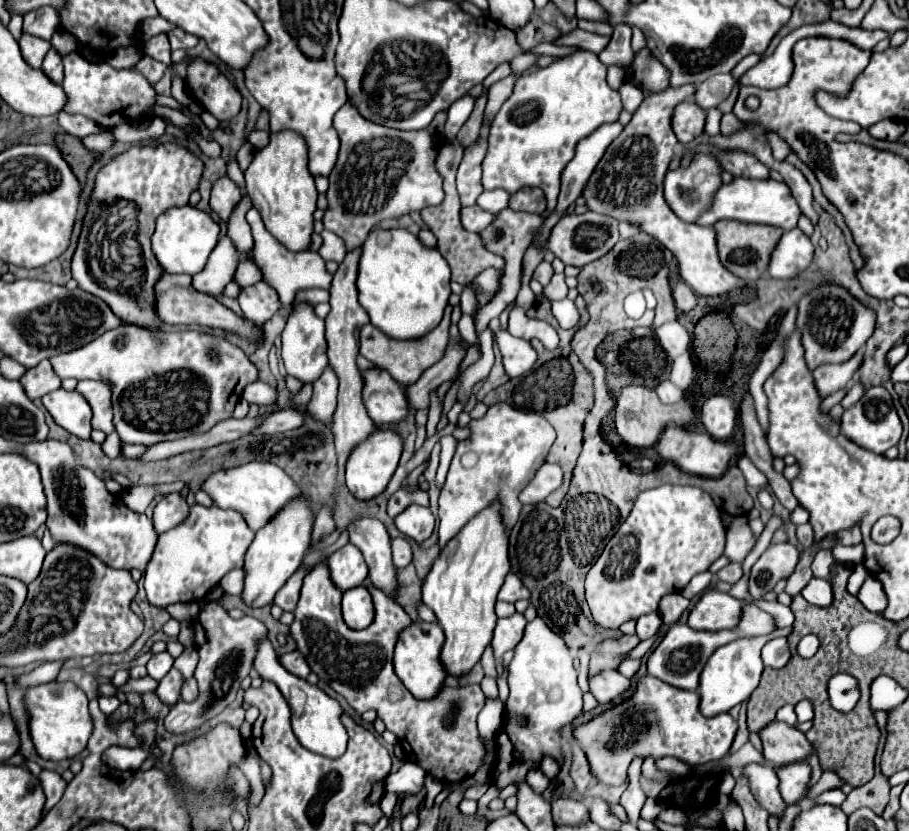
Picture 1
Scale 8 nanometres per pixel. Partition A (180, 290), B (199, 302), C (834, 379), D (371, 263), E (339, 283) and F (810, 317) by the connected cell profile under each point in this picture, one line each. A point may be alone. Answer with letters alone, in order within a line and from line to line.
A B
C
D
E
F

